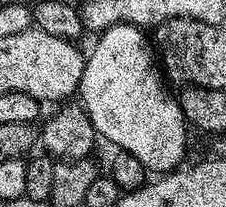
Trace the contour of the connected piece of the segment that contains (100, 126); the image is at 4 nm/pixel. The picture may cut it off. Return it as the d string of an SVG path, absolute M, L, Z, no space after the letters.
M115 24L96 35L97 43L93 51L88 51L79 87L80 105L89 118L90 127L95 128L109 142L114 142L117 150L126 150L143 164L147 172L160 176L180 167L185 158L185 130L187 123L181 110L180 101L165 91L166 79L159 69L154 47L145 39L146 31L140 26Z

